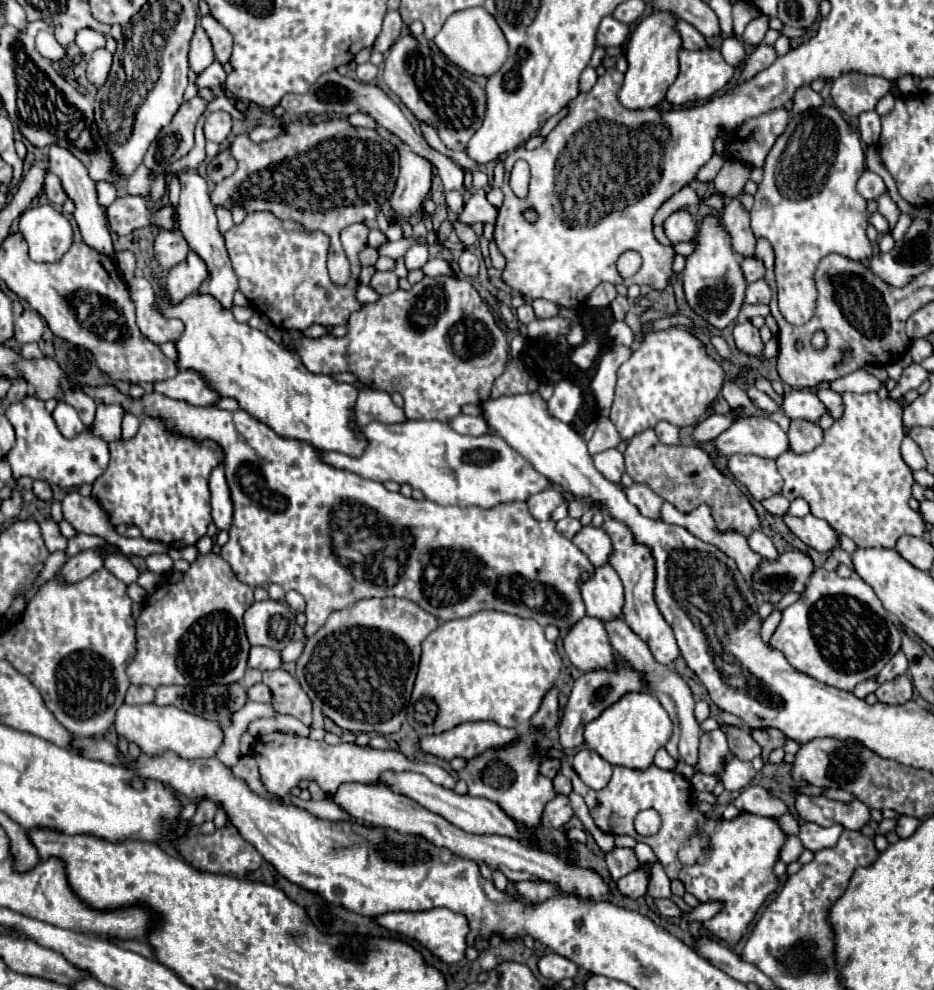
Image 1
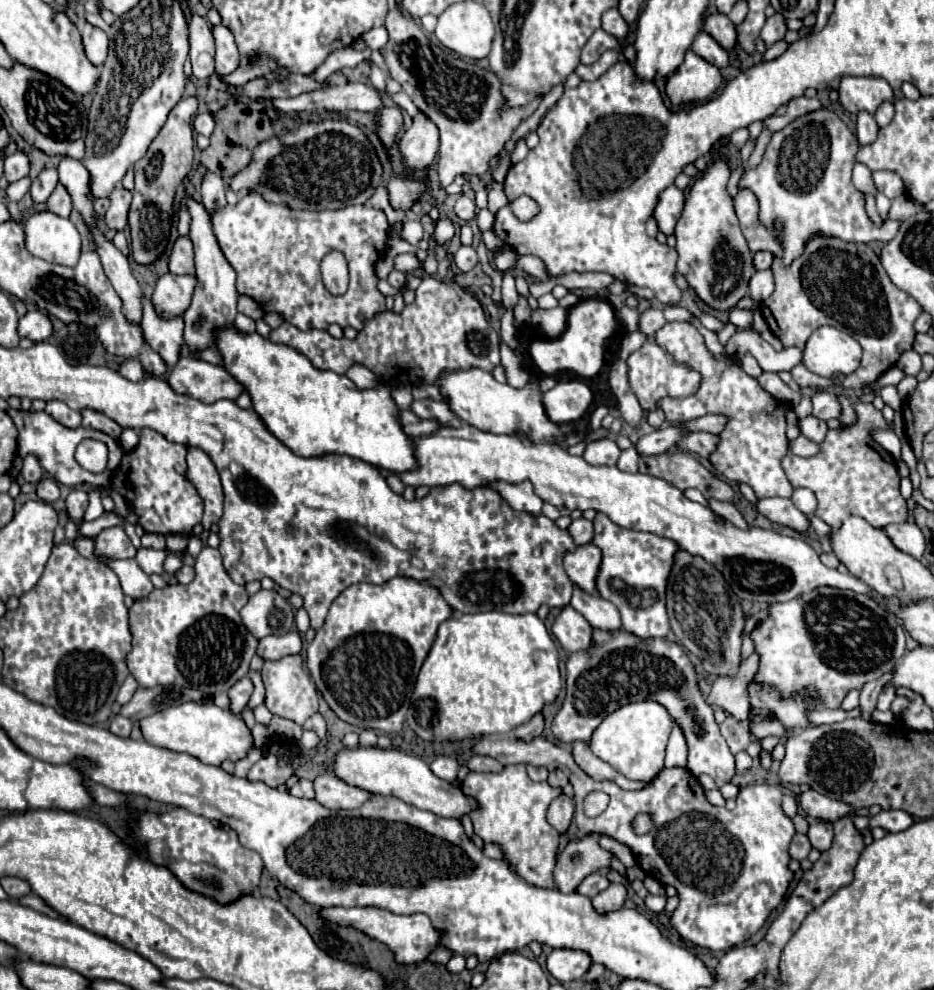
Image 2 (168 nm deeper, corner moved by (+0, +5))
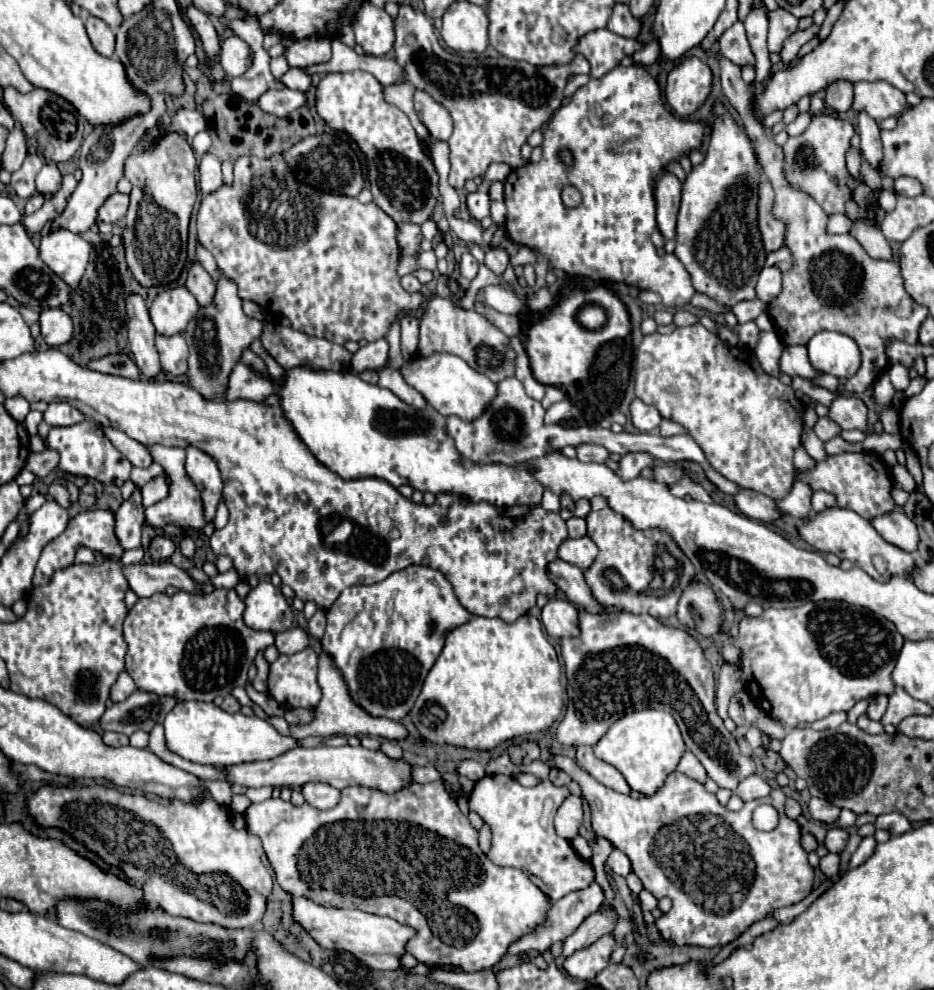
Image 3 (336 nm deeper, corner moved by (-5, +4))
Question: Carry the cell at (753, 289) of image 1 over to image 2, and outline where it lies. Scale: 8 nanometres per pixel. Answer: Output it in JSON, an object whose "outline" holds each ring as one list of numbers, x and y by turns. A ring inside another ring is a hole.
{"outline":[[761,270,761,272,755,272,751,282,749,282,749,296,755,300,755,302,763,302,767,300,767,296,771,296,773,292,773,274,771,270]]}

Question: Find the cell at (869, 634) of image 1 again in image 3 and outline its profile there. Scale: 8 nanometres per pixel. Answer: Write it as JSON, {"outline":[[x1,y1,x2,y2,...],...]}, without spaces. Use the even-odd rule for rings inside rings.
{"outline":[[808,601,796,609,764,609,758,617,744,617,736,645,742,651,740,665,746,681,744,687,752,701,768,715,780,719,784,727,796,727,800,721,816,721,832,711,850,711,858,699,894,693,890,675,904,645,904,637,898,633,896,625,882,615,872,615,840,601,834,603,834,607]]}

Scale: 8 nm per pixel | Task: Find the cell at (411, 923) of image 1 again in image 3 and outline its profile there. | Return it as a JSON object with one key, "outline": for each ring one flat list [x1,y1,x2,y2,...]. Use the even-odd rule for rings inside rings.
{"outline":[[294,897,294,917,296,921,308,929,308,933,328,949,344,949,352,953,358,961,364,961,368,967,386,971,386,969,400,969,402,955,406,953,408,941,416,935,416,931,408,925,398,923,392,917,382,917,374,913,366,913,360,909,336,909,336,907,322,907,310,899]]}

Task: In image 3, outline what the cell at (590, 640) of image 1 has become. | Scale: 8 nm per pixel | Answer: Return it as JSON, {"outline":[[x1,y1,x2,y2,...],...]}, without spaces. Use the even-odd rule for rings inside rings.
{"outline":[[550,599,548,605,542,609,542,625,552,639,578,637,580,621,576,605,566,599]]}

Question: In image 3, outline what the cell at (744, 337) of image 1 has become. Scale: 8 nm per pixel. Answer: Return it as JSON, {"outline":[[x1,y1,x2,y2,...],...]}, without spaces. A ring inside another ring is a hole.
{"outline":[[790,345,784,347,782,357,780,357,780,371,794,377,800,375,804,379,812,379,818,373,812,369,812,365,808,365,808,353,804,349,804,345]]}

